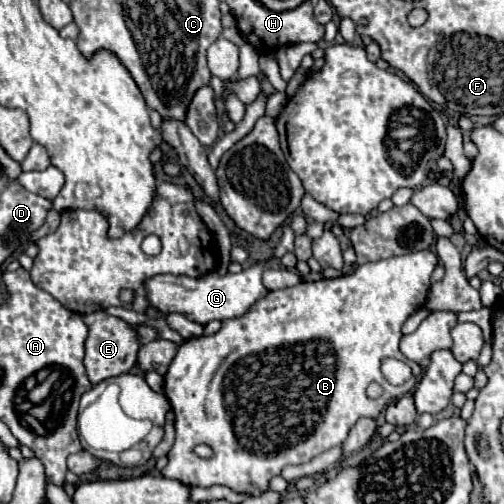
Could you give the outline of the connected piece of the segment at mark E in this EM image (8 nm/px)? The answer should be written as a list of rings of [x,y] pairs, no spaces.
[[[106,311],[90,313],[84,319],[90,327],[90,335],[88,335],[88,341],[86,341],[86,359],[84,359],[90,381],[96,385],[104,379],[128,373],[136,365],[136,353],[138,353],[138,347],[140,347],[140,343],[136,339],[136,331],[126,321],[112,317]]]

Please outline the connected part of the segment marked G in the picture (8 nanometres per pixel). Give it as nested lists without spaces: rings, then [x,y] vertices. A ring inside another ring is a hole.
[[[257,261],[248,269],[242,269],[240,273],[208,273],[202,277],[186,277],[186,275],[154,275],[144,281],[146,285],[146,297],[152,309],[158,309],[160,313],[180,313],[190,321],[196,321],[200,325],[206,325],[212,319],[232,319],[238,315],[244,315],[254,301],[264,297],[268,291],[262,285],[262,273],[264,263]]]

